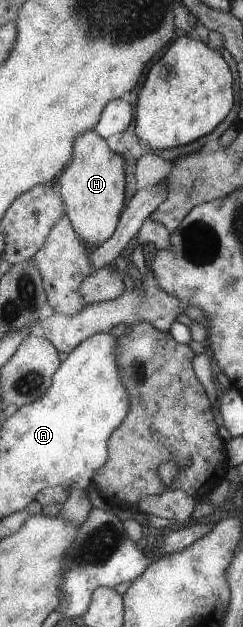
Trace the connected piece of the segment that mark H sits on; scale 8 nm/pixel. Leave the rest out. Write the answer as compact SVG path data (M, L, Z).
M94 128L78 134L73 143L73 155L60 171L57 190L63 203L65 217L82 243L100 246L116 229L120 209L124 205L124 176L122 157L110 152L104 138Z

